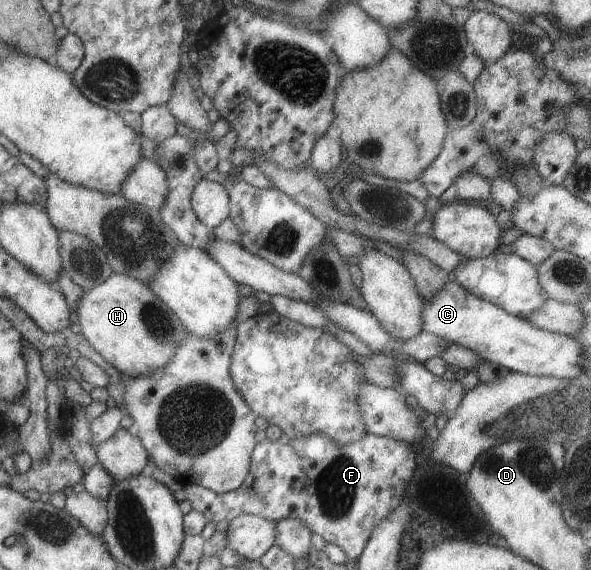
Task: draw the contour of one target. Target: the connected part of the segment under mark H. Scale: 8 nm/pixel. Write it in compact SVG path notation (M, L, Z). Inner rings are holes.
M112 273L83 293L73 319L91 347L123 376L136 378L164 368L188 334L179 318L149 286L129 276Z

